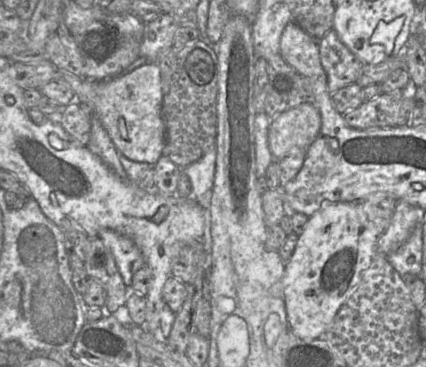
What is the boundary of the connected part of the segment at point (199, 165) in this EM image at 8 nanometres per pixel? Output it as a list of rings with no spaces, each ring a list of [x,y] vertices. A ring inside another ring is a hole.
[[[212,145],[209,150],[197,161],[181,168],[191,182],[192,198],[200,198],[207,191],[211,191],[214,184],[216,169],[217,148]]]

